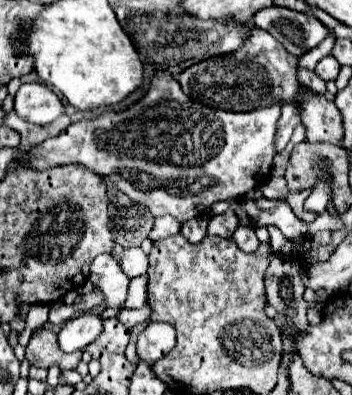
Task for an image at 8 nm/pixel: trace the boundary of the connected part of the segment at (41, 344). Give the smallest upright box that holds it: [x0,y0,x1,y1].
[26,328,82,370]

